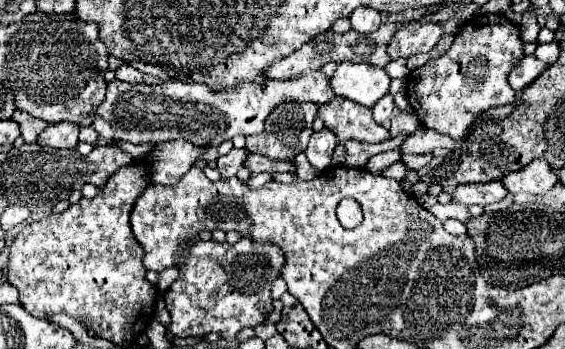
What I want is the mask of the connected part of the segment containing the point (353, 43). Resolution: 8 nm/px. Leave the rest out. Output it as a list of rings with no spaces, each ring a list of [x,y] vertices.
[[[389,22],[389,24],[383,24],[377,32],[371,32],[371,34],[359,34],[355,30],[349,30],[345,34],[335,34],[331,30],[323,32],[323,34],[317,34],[313,36],[307,44],[303,44],[299,50],[295,50],[293,54],[289,54],[287,58],[281,58],[277,62],[273,62],[271,66],[267,66],[265,70],[261,70],[261,76],[263,78],[269,78],[269,80],[285,80],[285,78],[291,78],[293,74],[299,74],[299,72],[305,72],[305,70],[313,70],[313,68],[323,68],[327,62],[365,62],[365,64],[373,64],[373,66],[379,66],[383,68],[387,62],[391,62],[389,54],[387,54],[387,44],[389,44],[389,38],[393,36],[393,30],[397,30],[397,24]]]

